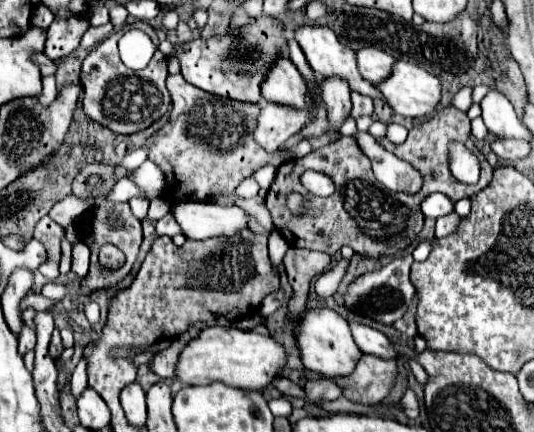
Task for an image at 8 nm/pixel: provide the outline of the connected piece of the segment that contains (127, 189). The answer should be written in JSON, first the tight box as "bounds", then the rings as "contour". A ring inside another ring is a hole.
{"bounds":[108,179,148,201],"contour":[[[122,179],[122,181],[118,181],[118,183],[114,185],[114,189],[112,189],[112,193],[108,195],[110,201],[128,201],[128,199],[132,199],[132,197],[148,199],[146,193],[144,193],[138,185],[134,185],[130,179]]]}

